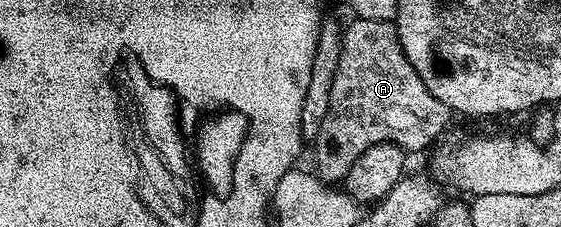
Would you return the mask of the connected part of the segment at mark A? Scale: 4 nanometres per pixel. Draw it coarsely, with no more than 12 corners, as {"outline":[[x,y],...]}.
{"outline":[[396,22],[344,28],[317,167],[337,185],[371,149],[429,147],[451,112]]}

